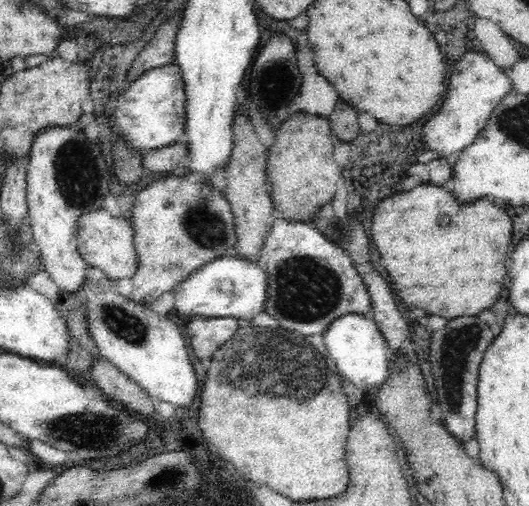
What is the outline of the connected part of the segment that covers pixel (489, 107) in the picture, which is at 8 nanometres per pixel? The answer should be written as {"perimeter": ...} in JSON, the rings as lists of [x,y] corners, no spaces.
{"perimeter":[[[476,45],[476,50],[465,51],[456,62],[450,74],[450,86],[442,108],[424,126],[424,144],[442,156],[461,153],[470,146],[484,130],[492,112],[504,96],[513,90],[512,81],[504,69],[496,66],[493,60]]]}

